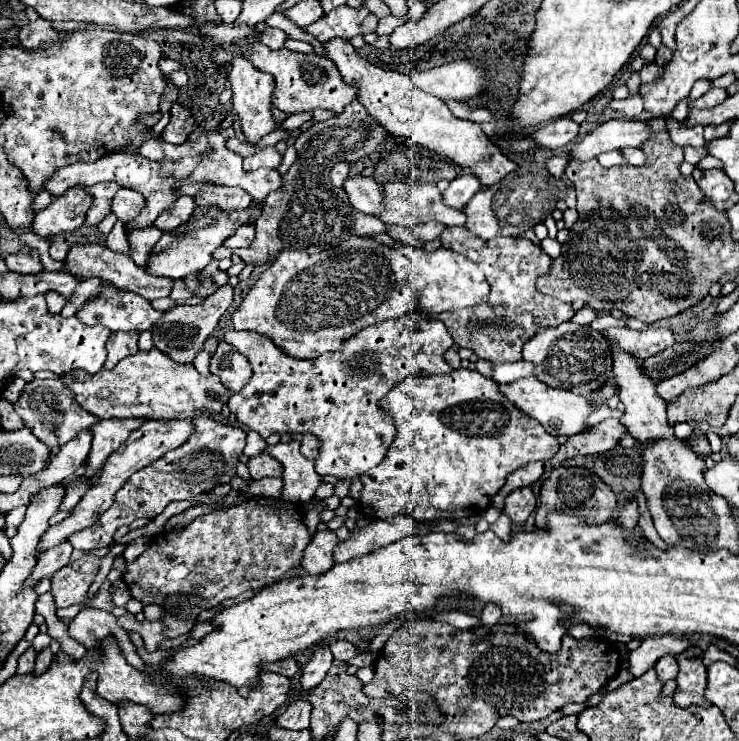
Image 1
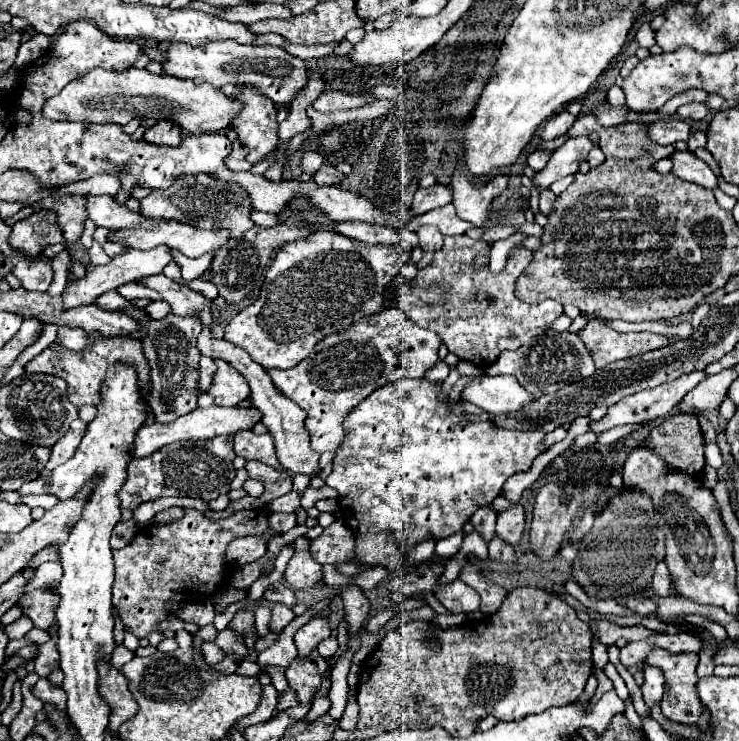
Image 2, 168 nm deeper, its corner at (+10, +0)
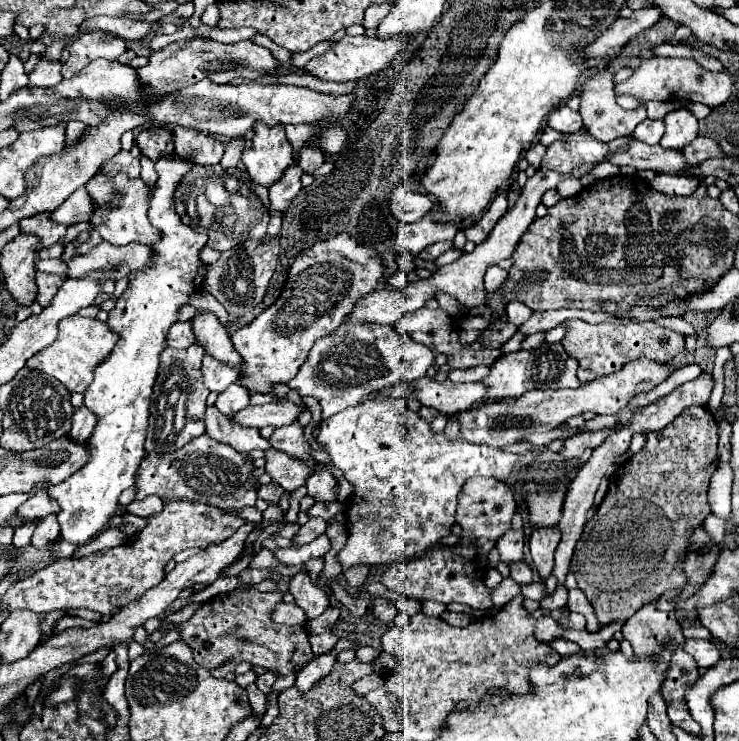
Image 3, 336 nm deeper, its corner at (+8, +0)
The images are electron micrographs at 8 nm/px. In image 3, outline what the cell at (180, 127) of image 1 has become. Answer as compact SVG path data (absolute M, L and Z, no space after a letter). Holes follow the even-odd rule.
M148 127L138 137L136 143L142 155L156 161L162 155L170 155L174 151L174 135L166 127Z

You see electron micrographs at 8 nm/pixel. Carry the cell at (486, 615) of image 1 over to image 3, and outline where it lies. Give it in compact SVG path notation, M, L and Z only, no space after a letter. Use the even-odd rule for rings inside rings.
M510 577L502 579L494 589L490 589L490 597L492 597L492 605L494 607L502 607L506 605L512 597L516 597L520 593L520 585L516 581L512 581Z

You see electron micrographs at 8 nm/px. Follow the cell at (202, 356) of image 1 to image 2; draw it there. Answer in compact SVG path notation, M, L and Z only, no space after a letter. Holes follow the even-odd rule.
M210 357L200 359L200 391L208 391L212 385L212 377L216 373L216 363Z

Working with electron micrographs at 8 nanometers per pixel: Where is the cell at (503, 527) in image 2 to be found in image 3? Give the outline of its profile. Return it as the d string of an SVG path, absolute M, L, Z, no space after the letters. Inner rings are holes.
M508 529L496 543L500 551L500 559L504 563L520 561L522 559L522 547L524 547L524 531L522 529Z

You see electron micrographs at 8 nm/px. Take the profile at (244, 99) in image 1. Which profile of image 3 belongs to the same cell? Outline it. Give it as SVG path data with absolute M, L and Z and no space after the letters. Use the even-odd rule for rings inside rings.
M256 121L252 147L242 153L242 163L256 183L270 187L292 163L292 151L294 149L286 139L282 125L268 127Z

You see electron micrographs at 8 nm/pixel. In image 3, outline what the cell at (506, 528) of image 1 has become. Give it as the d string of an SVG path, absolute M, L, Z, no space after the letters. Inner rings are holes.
M518 561L518 563L510 563L510 577L516 581L516 583L532 583L532 571L528 567L526 561Z

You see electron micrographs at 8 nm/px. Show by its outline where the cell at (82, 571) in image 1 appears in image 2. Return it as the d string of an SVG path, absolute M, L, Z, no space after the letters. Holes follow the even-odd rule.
M36 589L32 593L26 593L20 597L18 605L22 607L22 613L28 615L34 623L34 627L48 631L56 623L56 607L58 607L60 595L50 589Z

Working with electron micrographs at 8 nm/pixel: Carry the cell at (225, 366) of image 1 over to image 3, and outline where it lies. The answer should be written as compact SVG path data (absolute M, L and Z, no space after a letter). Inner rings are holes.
M232 383L228 385L226 391L222 391L216 399L216 407L226 415L232 417L236 411L244 409L250 405L250 393L246 387L242 387L240 383Z

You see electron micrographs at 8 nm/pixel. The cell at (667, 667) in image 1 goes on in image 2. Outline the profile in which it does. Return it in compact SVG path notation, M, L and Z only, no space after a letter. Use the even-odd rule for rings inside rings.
M644 667L644 685L642 685L642 697L646 705L658 705L664 695L664 675L658 667Z

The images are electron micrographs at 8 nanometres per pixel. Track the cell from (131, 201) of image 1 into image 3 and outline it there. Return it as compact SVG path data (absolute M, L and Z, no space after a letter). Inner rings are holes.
M80 187L52 213L52 219L58 223L66 223L66 225L74 225L74 223L82 223L82 221L88 223L90 217L94 215L94 211L96 211L94 199L86 191L86 187Z

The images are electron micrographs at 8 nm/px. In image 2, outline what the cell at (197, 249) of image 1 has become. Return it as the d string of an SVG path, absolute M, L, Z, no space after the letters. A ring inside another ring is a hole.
M166 245L148 249L148 251L128 249L124 255L114 257L108 265L90 267L90 271L86 271L86 275L84 275L82 279L76 279L76 281L68 283L68 285L64 287L64 293L62 293L64 307L92 305L92 303L96 303L96 299L98 299L100 295L104 295L106 291L118 289L118 287L124 285L124 283L130 283L130 281L136 281L136 279L142 279L142 277L148 277L148 275L158 275L158 273L162 273L162 269L164 269L170 261L172 261L172 255L170 255L170 249L168 249Z

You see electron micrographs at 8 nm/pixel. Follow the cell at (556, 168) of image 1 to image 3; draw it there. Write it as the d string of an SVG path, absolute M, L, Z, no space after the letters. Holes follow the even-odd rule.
M532 143L532 145L528 147L528 151L526 151L526 161L528 161L532 167L540 169L544 153L546 153L546 147L544 147L542 143Z

